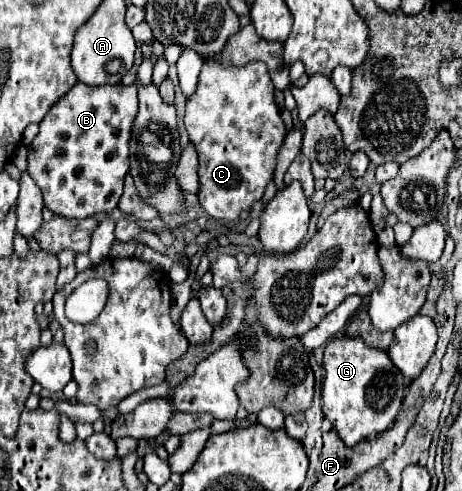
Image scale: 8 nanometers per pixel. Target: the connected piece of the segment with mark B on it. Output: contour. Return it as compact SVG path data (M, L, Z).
M77 83L49 109L31 143L27 167L49 211L67 219L85 219L117 207L129 171L129 137L135 115L137 89L133 85L89 87Z

